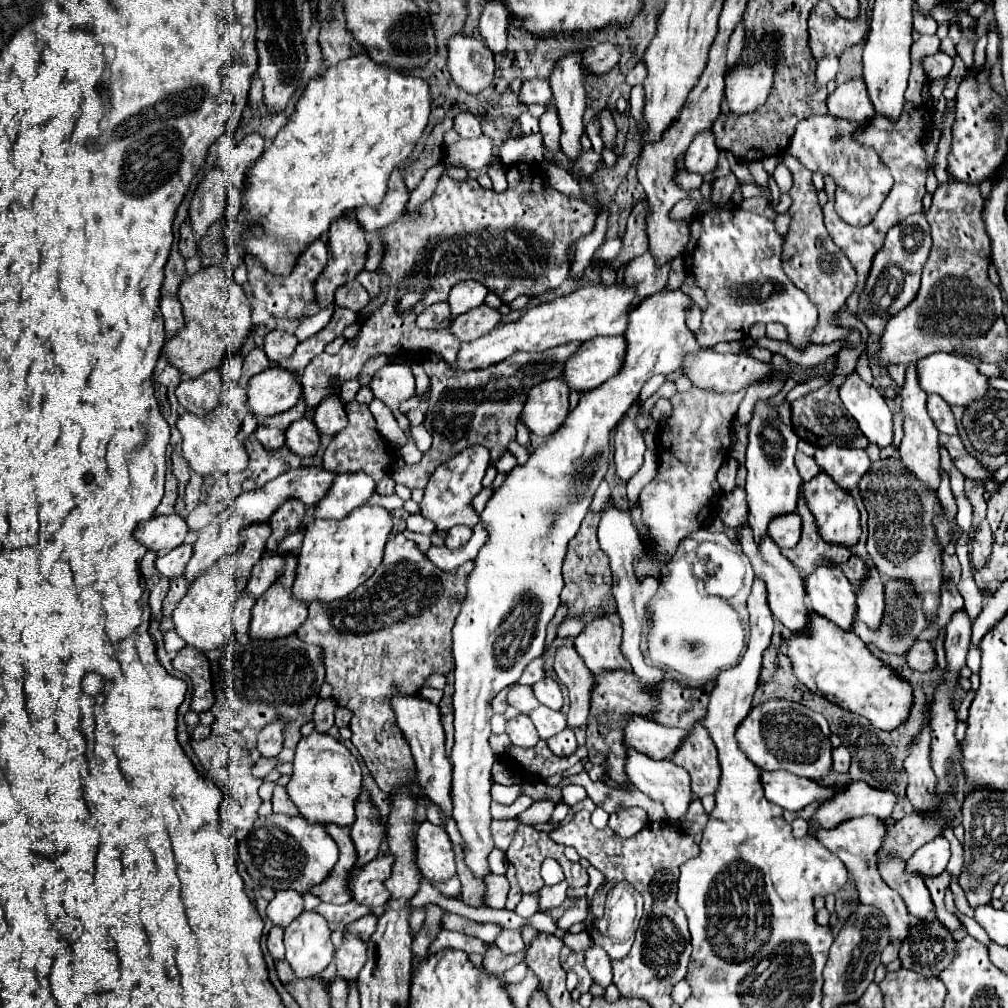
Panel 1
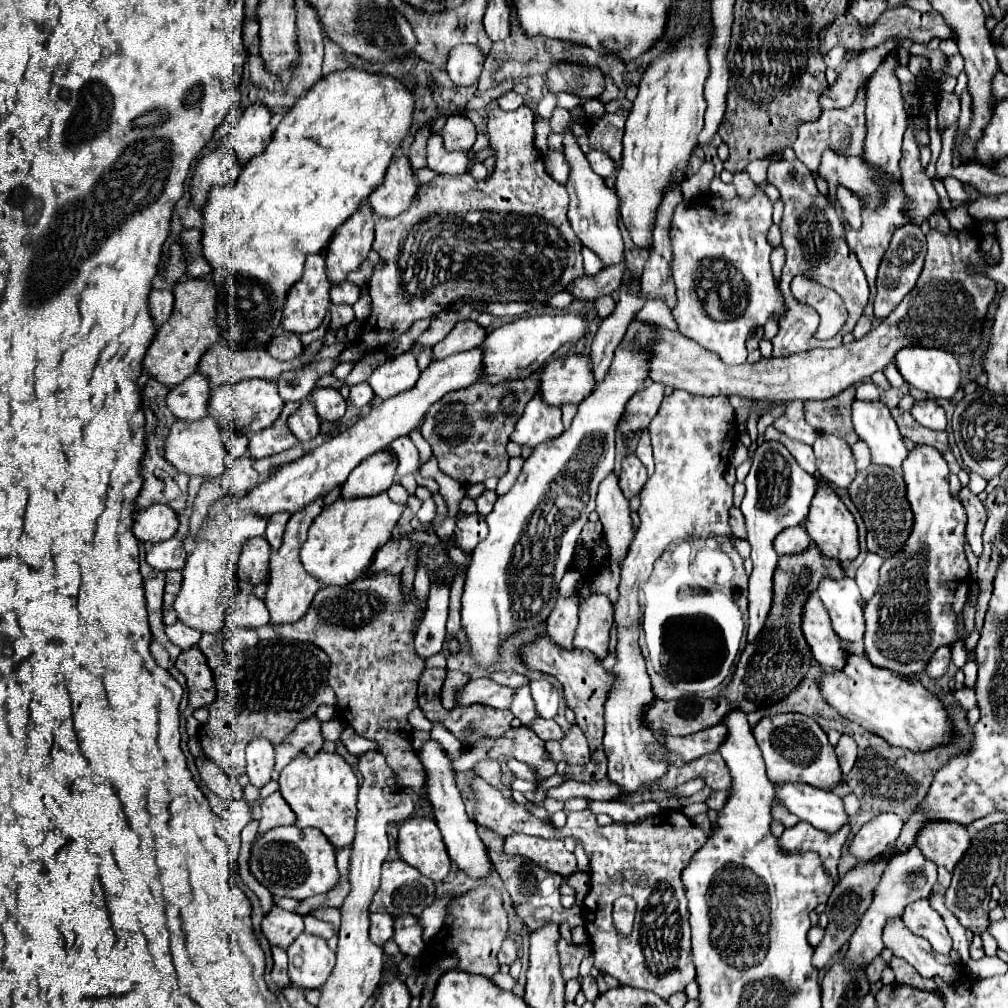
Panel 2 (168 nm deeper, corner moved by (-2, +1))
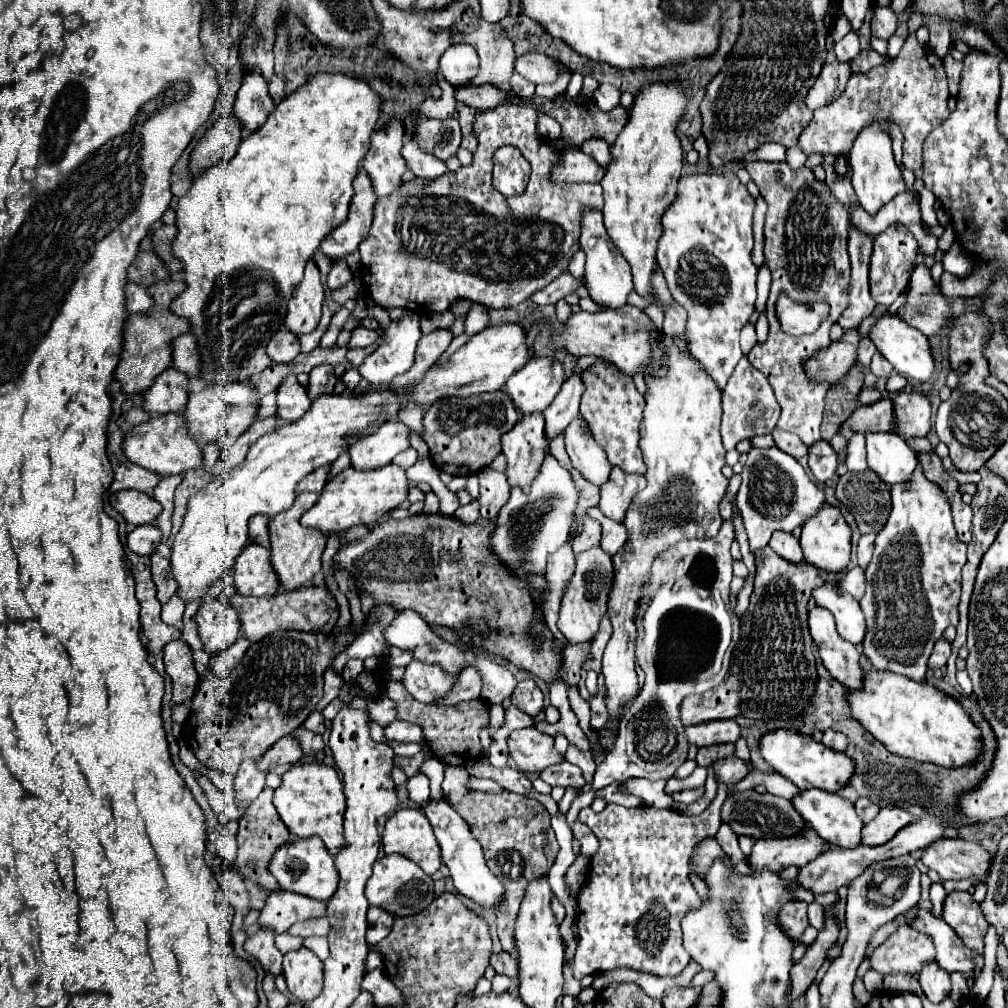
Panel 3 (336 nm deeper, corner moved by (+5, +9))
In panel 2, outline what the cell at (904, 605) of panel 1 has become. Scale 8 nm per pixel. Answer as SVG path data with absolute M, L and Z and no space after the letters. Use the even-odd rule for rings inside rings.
M916 446L908 452L902 470L914 524L904 546L880 568L880 586L864 610L864 644L874 666L916 676L940 646L968 638L968 632L958 630L956 624L970 590L970 566L964 550L966 510L950 492L950 470L942 454L930 446Z

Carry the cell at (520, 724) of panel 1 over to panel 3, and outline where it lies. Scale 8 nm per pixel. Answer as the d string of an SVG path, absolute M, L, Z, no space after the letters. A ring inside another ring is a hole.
M535 726L515 730L509 734L507 744L515 766L525 774L539 774L547 766L561 762L561 756L553 748L553 738Z

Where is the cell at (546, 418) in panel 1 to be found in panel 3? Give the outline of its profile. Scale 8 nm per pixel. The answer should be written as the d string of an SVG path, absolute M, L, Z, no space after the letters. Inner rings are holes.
M523 414L517 426L503 434L501 442L507 456L509 484L519 486L523 492L527 492L539 472L543 454L547 450L543 414Z

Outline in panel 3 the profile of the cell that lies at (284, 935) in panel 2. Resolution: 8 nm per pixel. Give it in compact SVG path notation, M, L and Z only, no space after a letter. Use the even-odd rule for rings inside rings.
M263 926L263 928L259 928L253 936L247 938L245 950L247 950L249 954L253 954L267 972L281 974L283 954L281 954L281 950L279 950L277 944L275 944L275 936L277 936L277 934L275 934L273 928Z

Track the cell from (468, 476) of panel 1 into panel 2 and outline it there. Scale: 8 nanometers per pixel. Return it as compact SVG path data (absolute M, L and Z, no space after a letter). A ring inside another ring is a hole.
M426 500L422 504L422 508L416 512L416 518L420 522L430 522L434 516L436 516L436 504L434 504L434 500Z

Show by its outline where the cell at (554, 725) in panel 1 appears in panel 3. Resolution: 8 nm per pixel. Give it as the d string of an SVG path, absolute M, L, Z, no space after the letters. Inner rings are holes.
M475 658L473 666L483 674L481 698L485 702L503 704L503 700L507 700L513 694L517 680L503 664L497 664L489 658Z

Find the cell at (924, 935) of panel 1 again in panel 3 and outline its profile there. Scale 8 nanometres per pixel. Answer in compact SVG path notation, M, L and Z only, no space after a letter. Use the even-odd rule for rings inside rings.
M887 974L885 976L885 982L883 982L883 990L885 992L915 992L919 994L921 998L925 996L921 986L919 986L919 980L917 978L909 978L909 974Z

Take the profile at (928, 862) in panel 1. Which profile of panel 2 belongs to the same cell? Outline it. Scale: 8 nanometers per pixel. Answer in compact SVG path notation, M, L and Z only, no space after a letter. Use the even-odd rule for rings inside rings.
M912 846L912 850L908 850L908 854L900 854L900 858L892 858L888 862L884 874L882 874L882 880L878 882L878 886L874 890L870 908L866 910L864 918L860 920L860 926L856 928L852 938L848 940L848 952L844 956L844 968L846 970L848 970L848 966L854 966L856 970L866 968L884 948L882 932L884 932L884 926L888 924L888 920L892 920L896 916L902 916L904 908L908 904L912 904L920 898L926 898L930 894L934 882L936 882L936 864L924 860L922 854L920 854L920 848ZM914 872L922 872L922 876L912 880Z

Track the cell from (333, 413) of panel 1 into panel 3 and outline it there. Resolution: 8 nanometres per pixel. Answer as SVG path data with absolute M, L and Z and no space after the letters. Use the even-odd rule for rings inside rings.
M329 364L315 366L309 372L309 384L307 384L309 398L311 400L317 400L317 398L321 398L325 394L333 394L335 382L337 382L337 378L333 374L333 366L329 366Z

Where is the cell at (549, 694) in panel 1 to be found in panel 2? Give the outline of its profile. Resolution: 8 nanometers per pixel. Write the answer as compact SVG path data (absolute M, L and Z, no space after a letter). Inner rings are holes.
M536 680L530 682L532 688L532 698L534 698L534 706L536 706L536 714L538 718L554 718L558 712L558 690L548 682L548 680Z

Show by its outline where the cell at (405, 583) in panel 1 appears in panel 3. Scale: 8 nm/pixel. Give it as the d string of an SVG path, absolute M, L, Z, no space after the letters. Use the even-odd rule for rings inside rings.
M307 586L297 592L277 594L277 596L269 596L269 598L237 594L233 598L223 596L221 600L239 612L245 638L249 638L251 642L257 642L277 630L303 630L303 632L331 634L331 630L335 628L335 624L339 620L339 604L327 586Z

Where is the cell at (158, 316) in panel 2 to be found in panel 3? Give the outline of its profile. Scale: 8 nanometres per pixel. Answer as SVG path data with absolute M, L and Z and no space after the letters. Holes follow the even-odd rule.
M129 282L125 288L127 294L127 310L131 314L139 314L149 310L149 306L153 306L153 298L149 298L149 292L145 286L137 286L135 282Z

